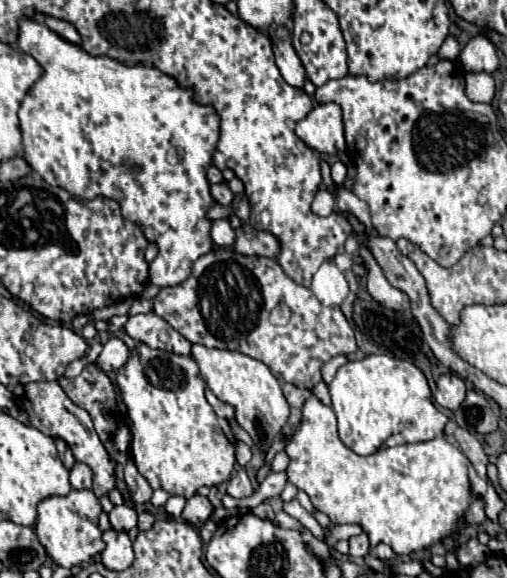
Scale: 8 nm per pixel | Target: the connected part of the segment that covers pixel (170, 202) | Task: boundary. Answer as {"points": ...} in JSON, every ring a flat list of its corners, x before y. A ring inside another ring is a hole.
{"points":[[20,18,16,46,22,52,30,54,42,66,42,70,44,70,42,76,40,76,40,80,24,96,22,106,20,106,20,112,18,112,18,116,20,116,20,132,22,132,22,146,24,146,22,158,26,158,28,166,34,172,38,172,44,178,46,184,60,186,60,188,64,188,66,192,70,192,76,198,92,200,96,196,106,196,106,198,118,200,120,206,122,206,122,214,128,220,136,222,142,228,144,236,150,242,156,242,158,244,158,256,150,264,150,284,156,284,160,288,182,284,190,276,192,264,202,254,206,254,206,252,212,250,212,238,210,238,210,226,212,226,212,222,206,220,206,210,210,206,214,206,216,200,210,196,210,184,206,180,206,168,212,164,212,154,214,154,214,148,216,148,216,142,218,142,218,130,220,130,220,118,214,112,214,108,196,104,192,100,192,92,190,90,178,86,178,82,172,76,162,74,154,66,146,66,144,62,138,62,134,66,126,66,126,64,122,64,122,62,118,62,116,58,110,58,110,56,90,56,82,46,64,40,62,36,58,36,56,32,52,32,48,26,38,24,38,22,30,20,30,18]]}

